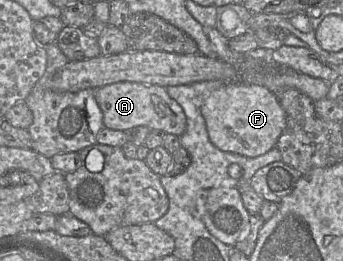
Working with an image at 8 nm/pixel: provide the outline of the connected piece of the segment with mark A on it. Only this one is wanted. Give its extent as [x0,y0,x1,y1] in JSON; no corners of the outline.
[94,81,187,136]

